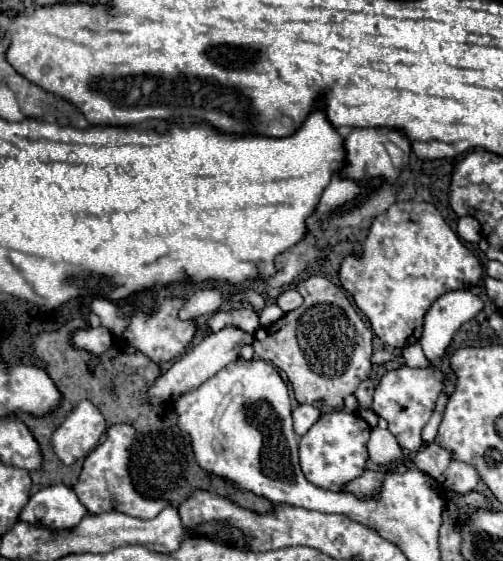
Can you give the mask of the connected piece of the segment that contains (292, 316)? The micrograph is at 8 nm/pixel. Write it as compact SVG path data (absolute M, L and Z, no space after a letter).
M312 275L310 279L296 285L298 293L304 297L304 305L300 309L294 309L286 313L282 319L278 319L274 325L268 325L266 329L260 327L254 333L254 351L262 361L268 361L276 365L280 371L288 375L288 381L294 387L294 395L298 403L314 403L322 401L324 405L332 409L344 407L344 397L356 391L356 387L372 375L372 331L368 323L360 317L356 307L348 301L346 293L336 287L332 281L328 281L322 275Z

